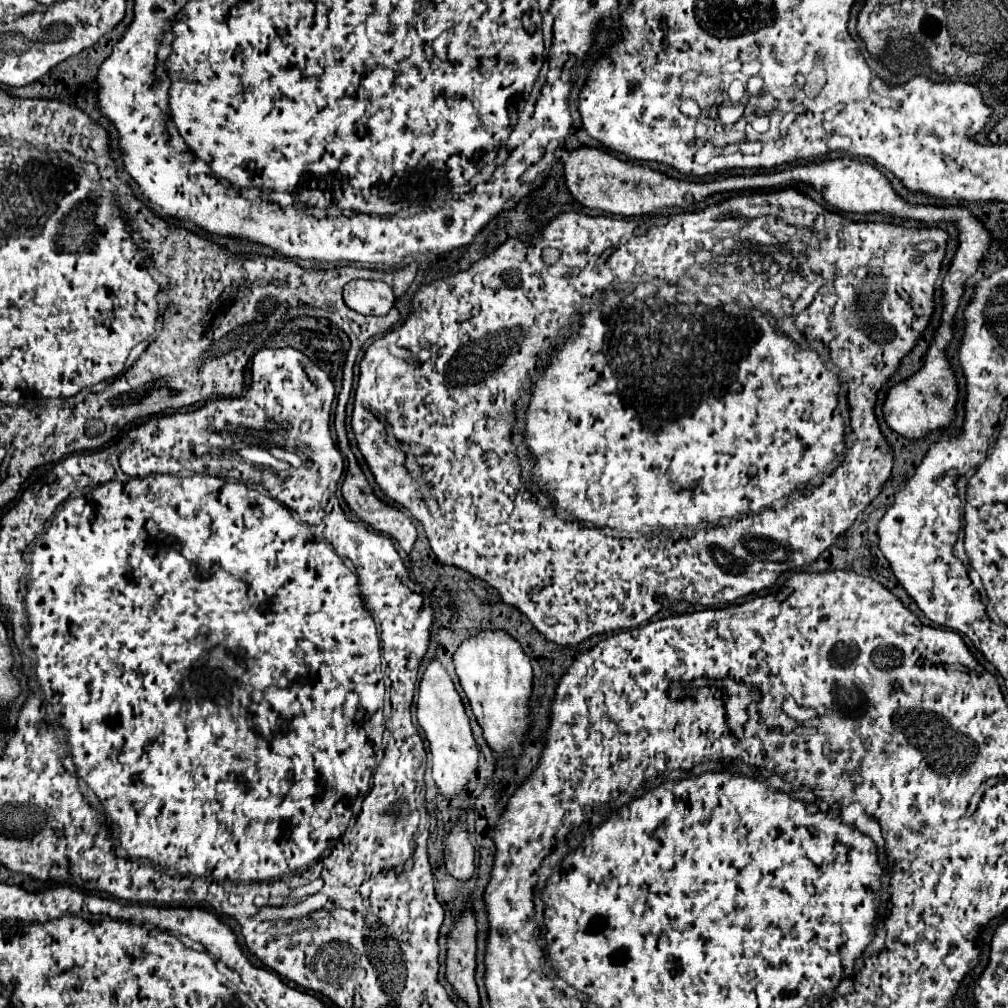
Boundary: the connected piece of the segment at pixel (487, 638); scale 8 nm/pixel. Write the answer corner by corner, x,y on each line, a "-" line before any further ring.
482,630
476,636
466,638
456,648
452,660
454,660
454,670
458,674
460,686
462,686
464,694
472,706
472,712
474,712
474,716
484,732
484,740
488,742
488,746
494,752
498,752
498,756
502,756
504,752
508,752
510,756
518,756
520,748
522,748
522,738
532,722
530,708
526,706
526,700
528,700
530,690
532,690
532,666
530,666
528,656
524,654
520,642
504,630

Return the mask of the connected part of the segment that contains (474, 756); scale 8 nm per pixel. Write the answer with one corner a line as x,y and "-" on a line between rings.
434,658
426,664
422,682
418,688
418,702
416,702
416,718
420,728
424,730
430,752
432,752
432,776
436,786
444,796
456,796
468,784
470,774
476,770
478,764
478,746
472,738
468,716
464,712
462,700
454,690
452,678
446,674
442,664

